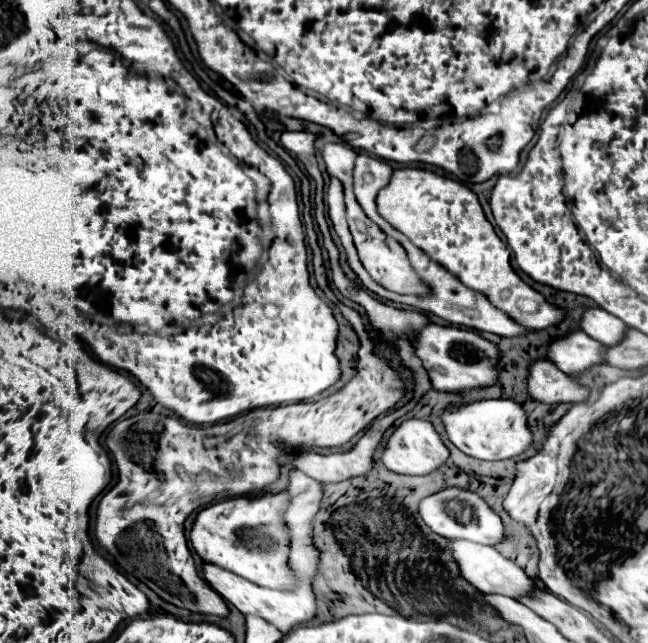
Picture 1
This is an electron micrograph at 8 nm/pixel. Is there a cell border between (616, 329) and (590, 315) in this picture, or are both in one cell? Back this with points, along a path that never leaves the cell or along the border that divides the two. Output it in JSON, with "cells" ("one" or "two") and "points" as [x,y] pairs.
{"cells":"one","points":[[602,323]]}

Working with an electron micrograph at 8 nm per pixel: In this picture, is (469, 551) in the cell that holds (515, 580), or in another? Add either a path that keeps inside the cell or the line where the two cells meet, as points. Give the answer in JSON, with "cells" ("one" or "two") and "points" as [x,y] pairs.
{"cells":"one","points":[[492,558]]}

